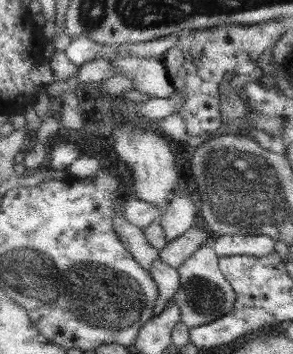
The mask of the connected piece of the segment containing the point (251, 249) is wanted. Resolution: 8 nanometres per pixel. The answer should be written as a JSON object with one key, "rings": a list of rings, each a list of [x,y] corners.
{"rings":[[[223,235],[216,237],[212,245],[221,258],[239,255],[268,257],[276,253],[276,239],[269,235]]]}

